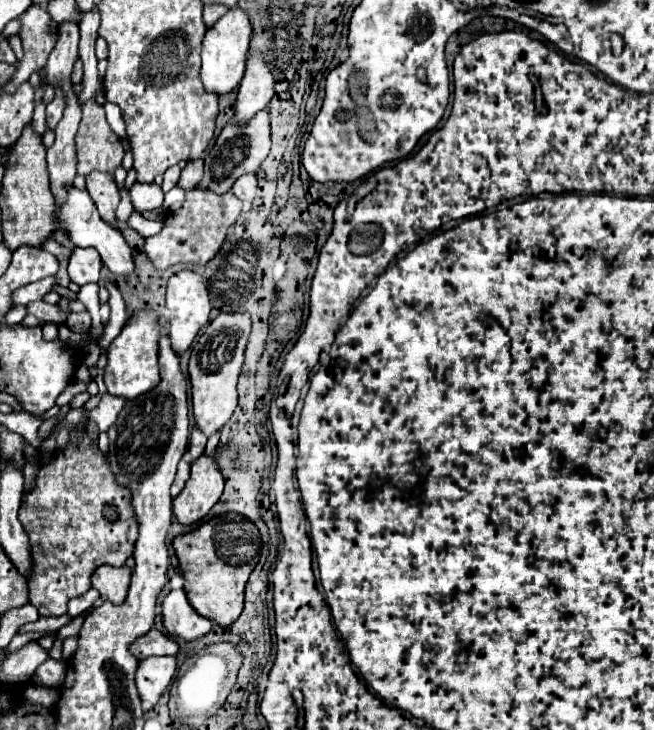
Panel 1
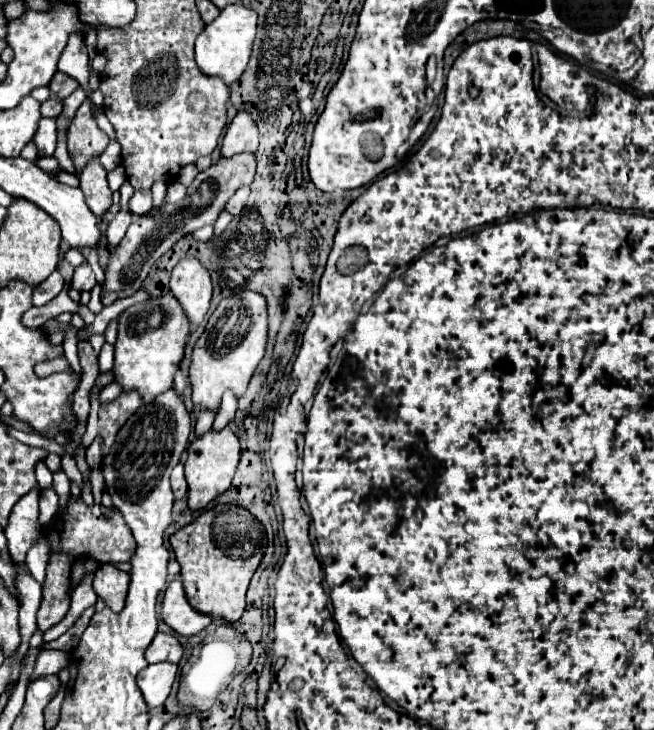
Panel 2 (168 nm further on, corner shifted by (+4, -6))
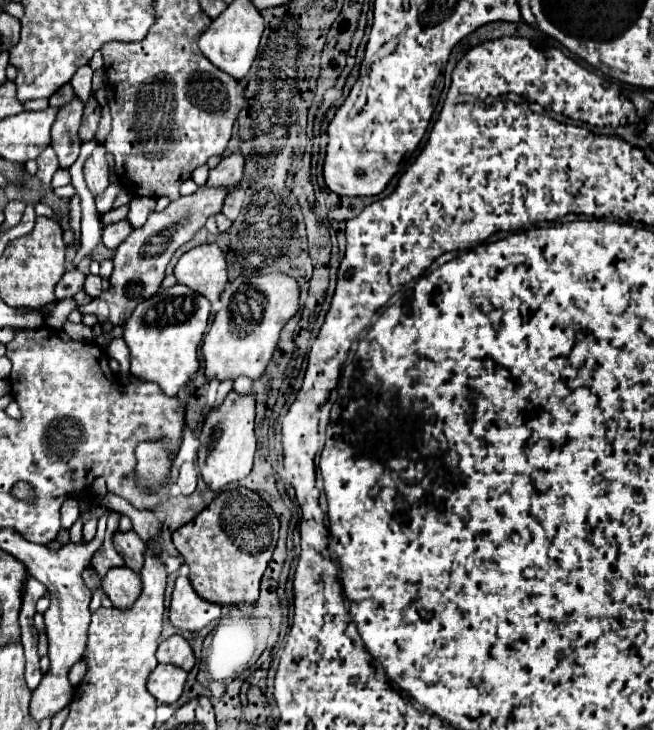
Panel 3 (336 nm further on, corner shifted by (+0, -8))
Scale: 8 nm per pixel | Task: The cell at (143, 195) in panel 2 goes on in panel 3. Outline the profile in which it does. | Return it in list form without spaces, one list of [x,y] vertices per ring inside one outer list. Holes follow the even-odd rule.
[[[136,196],[132,198],[130,202],[130,212],[128,212],[128,220],[134,228],[142,226],[148,218],[150,212],[154,212],[154,206],[156,206],[156,200],[154,198],[146,198],[146,196]]]

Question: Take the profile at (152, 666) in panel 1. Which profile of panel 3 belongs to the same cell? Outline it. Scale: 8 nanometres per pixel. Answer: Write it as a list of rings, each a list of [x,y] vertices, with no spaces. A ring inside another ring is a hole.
[[[158,664],[148,678],[148,692],[156,698],[158,704],[174,704],[186,682],[186,670],[174,664]]]

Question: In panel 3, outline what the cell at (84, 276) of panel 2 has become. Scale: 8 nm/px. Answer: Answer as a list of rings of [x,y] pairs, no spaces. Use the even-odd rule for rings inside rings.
[[[88,274],[86,282],[84,282],[84,292],[90,294],[92,298],[98,298],[100,292],[102,292],[102,278],[94,276],[94,274]]]

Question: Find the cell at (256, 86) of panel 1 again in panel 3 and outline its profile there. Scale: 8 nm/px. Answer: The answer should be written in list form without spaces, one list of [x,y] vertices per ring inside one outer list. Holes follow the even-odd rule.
[[[234,152],[234,154],[222,158],[222,162],[214,170],[210,170],[206,184],[214,186],[214,188],[238,184],[244,174],[244,162],[246,162],[246,156],[242,152]]]

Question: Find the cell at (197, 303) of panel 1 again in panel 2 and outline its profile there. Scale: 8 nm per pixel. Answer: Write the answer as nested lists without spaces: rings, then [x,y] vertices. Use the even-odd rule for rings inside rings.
[[[194,256],[182,258],[172,270],[170,290],[182,304],[188,320],[198,326],[204,320],[212,298],[212,278],[208,268]]]

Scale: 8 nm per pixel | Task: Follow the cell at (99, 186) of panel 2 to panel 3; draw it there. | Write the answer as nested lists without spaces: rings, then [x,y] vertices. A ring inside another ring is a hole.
[[[96,146],[92,156],[86,160],[84,164],[84,178],[88,184],[88,190],[98,196],[102,194],[108,184],[110,184],[110,170],[108,170],[108,162],[104,158],[104,148]]]

